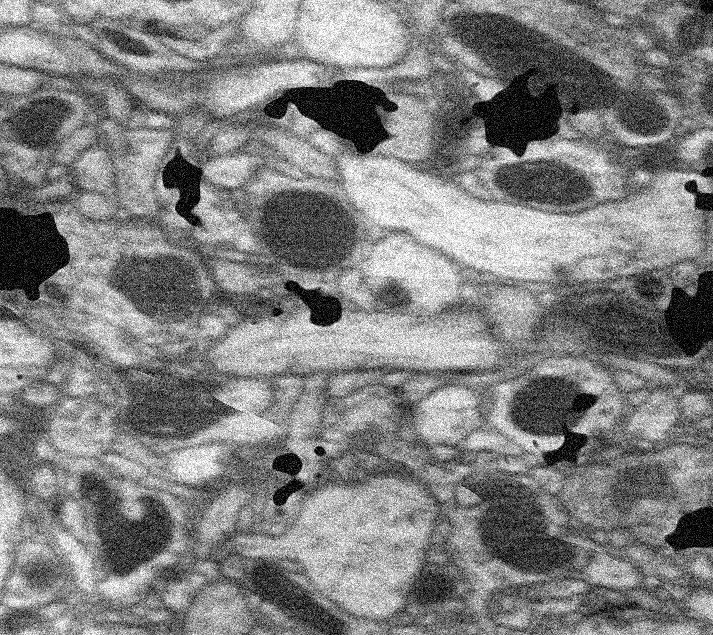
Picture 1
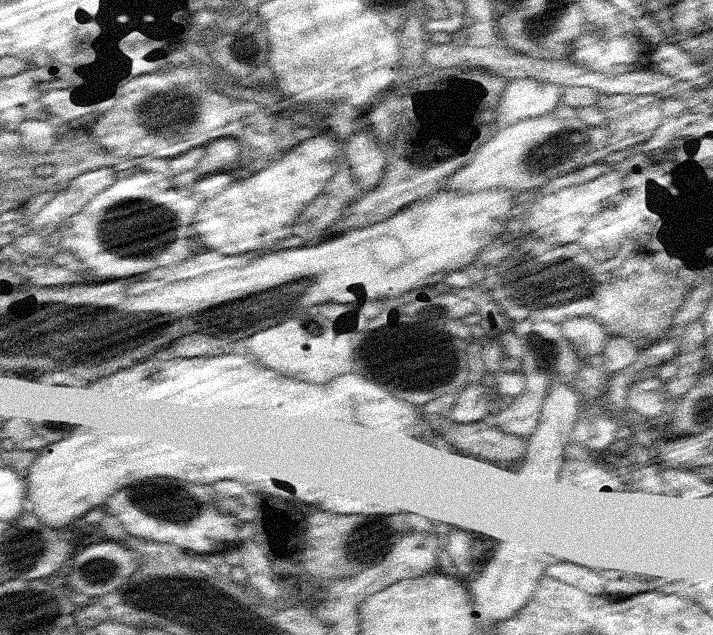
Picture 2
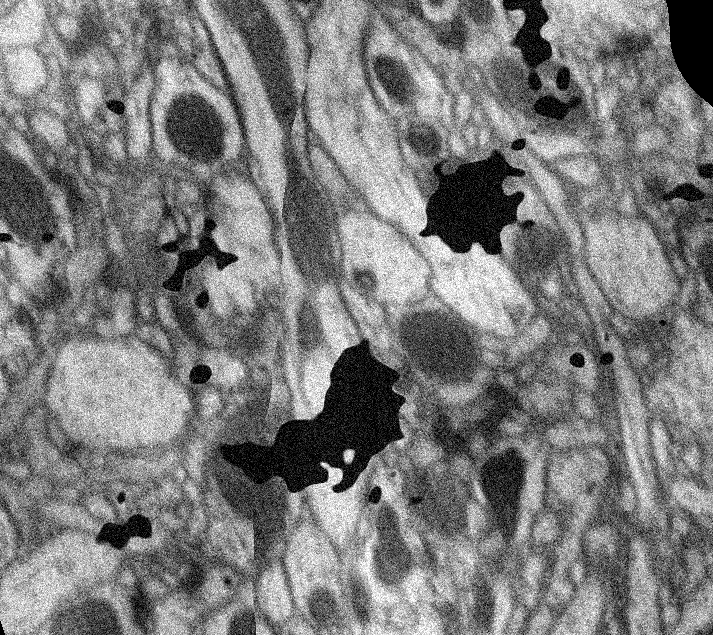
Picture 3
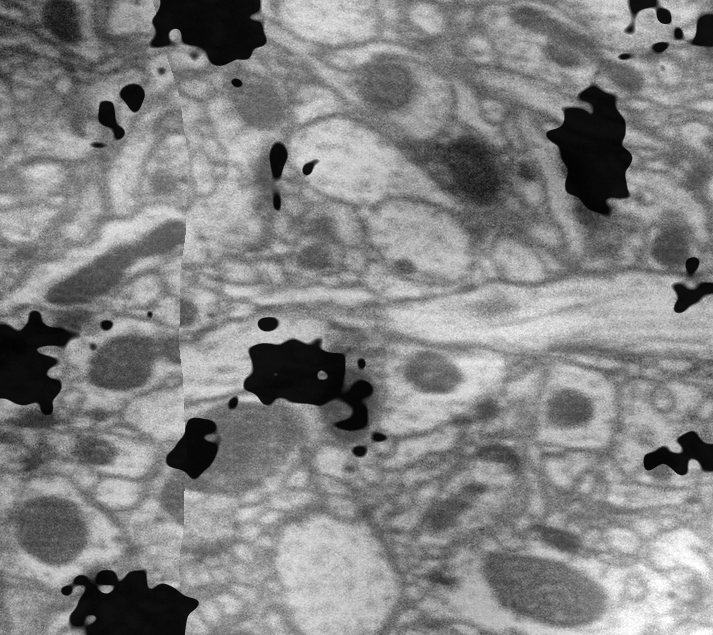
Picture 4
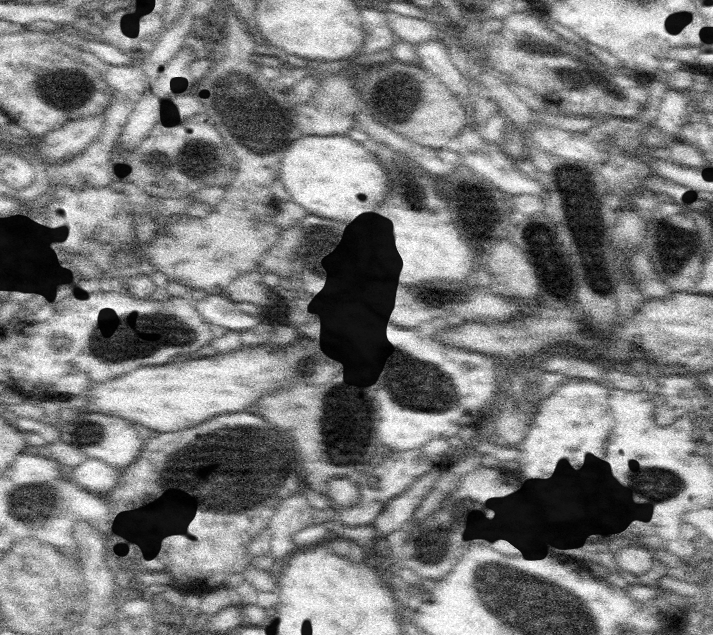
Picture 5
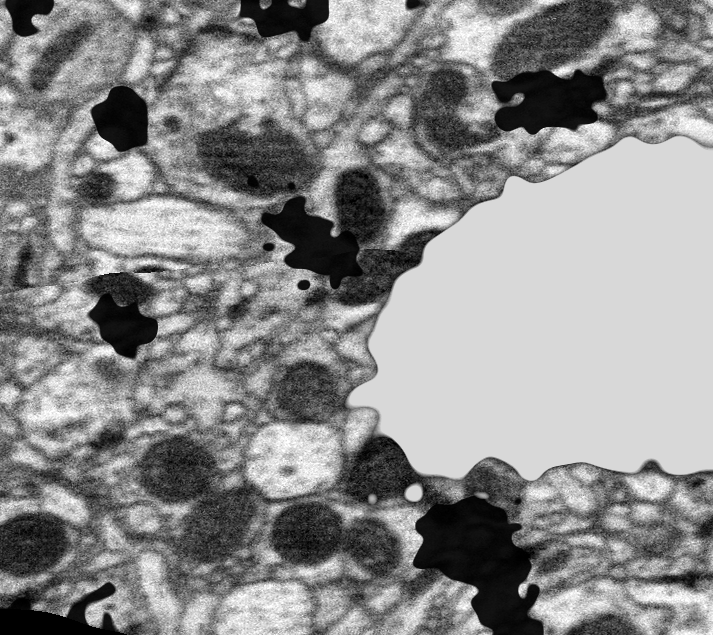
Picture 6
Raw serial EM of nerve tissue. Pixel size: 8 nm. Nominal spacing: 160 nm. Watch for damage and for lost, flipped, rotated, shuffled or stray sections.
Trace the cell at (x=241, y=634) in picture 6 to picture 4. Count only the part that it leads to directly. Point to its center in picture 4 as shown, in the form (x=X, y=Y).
(x=326, y=8)

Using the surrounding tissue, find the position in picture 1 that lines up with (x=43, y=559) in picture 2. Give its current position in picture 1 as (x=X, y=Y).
(x=697, y=145)

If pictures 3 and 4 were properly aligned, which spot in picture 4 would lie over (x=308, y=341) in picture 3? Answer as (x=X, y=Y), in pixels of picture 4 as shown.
(x=365, y=342)

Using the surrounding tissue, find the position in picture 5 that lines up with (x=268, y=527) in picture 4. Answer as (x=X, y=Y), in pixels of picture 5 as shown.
(x=269, y=546)

